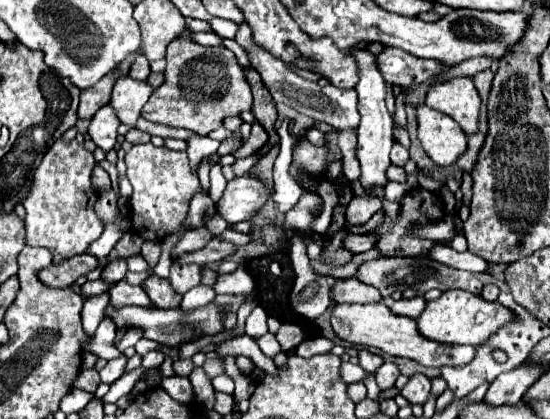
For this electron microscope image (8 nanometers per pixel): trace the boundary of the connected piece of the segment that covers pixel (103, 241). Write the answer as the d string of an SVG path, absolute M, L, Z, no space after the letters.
M109 226L109 228L105 228L105 230L103 230L103 234L101 234L95 242L91 242L91 244L89 244L87 252L89 252L91 256L99 258L99 260L105 260L105 258L107 258L107 254L109 254L109 250L117 244L117 240L119 240L121 236L123 236L123 232L119 232L117 228Z

